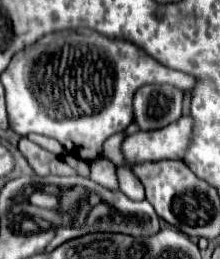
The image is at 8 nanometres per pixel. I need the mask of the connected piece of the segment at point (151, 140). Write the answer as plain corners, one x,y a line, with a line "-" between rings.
183,116
175,124
153,130
153,132
135,132
123,140
121,152
125,156
125,166
135,166
141,162
159,162
159,160
181,160
187,142
191,140
191,118

